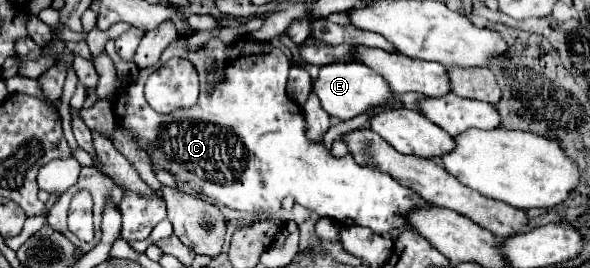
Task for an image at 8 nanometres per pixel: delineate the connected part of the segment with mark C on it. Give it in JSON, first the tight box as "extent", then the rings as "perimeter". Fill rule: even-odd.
{"extent":[114,38,428,234],"perimeter":[[[178,38],[172,42],[160,62],[156,66],[150,66],[146,70],[140,70],[138,78],[132,80],[128,86],[128,92],[120,92],[114,110],[118,118],[122,118],[122,124],[138,134],[140,146],[152,156],[152,148],[148,142],[160,142],[160,160],[156,166],[166,168],[172,176],[186,180],[182,174],[176,172],[176,168],[186,168],[190,174],[194,174],[194,180],[188,184],[198,192],[208,196],[206,200],[214,200],[216,204],[224,204],[232,210],[240,212],[252,212],[252,214],[274,214],[280,210],[280,202],[286,196],[292,196],[298,204],[302,204],[308,210],[314,210],[322,218],[332,218],[340,222],[340,226],[366,226],[376,234],[386,234],[392,230],[402,230],[408,220],[406,216],[418,208],[428,206],[428,202],[416,194],[414,190],[398,184],[390,174],[370,168],[370,166],[360,166],[356,164],[352,154],[346,154],[342,158],[336,158],[324,142],[314,142],[308,140],[306,136],[306,122],[302,108],[288,98],[286,94],[286,82],[288,82],[288,70],[290,70],[290,60],[284,56],[284,52],[270,42],[254,42],[254,40],[238,40],[234,46],[224,46],[220,40],[210,40],[204,48],[200,48],[196,54],[188,52],[184,48],[186,38]],[[172,56],[186,58],[194,64],[198,76],[200,76],[200,96],[194,108],[188,110],[178,110],[174,114],[162,116],[154,112],[146,98],[144,98],[144,84],[146,78],[160,68],[166,60]],[[214,62],[214,68],[218,74],[222,74],[222,82],[218,82],[214,94],[206,94],[206,66]]]}

